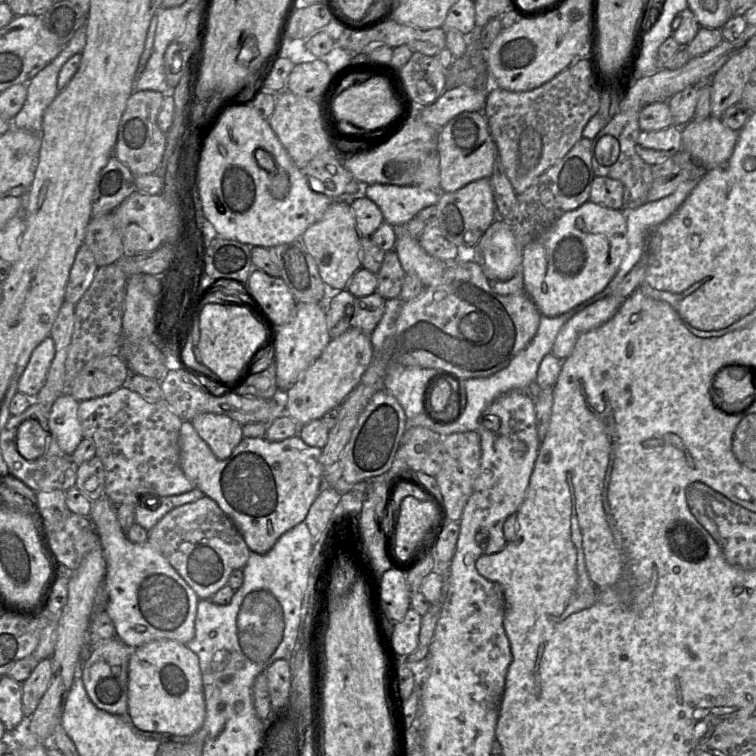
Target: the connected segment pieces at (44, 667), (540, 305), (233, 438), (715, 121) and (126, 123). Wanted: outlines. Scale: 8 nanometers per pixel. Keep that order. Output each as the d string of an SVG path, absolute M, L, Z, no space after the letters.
M51 658L39 661L22 684L22 705L25 717L31 717L46 692L52 674Z
M587 201L523 247L524 291L542 316L560 316L600 293L628 251L626 214Z
M200 413L191 423L219 460L227 459L243 439L242 425L222 414Z
M709 116L701 121L689 121L682 131L682 150L685 150L705 169L725 163L731 156L738 131L730 129L720 118Z
M134 91L129 97L121 117L114 155L125 164L134 176L157 173L164 156L166 133L157 124L164 94L152 91Z

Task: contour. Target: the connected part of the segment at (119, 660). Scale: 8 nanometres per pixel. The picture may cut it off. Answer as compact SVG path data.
M114 637L100 640L84 656L81 678L89 699L98 709L113 715L128 713L128 664L134 649Z

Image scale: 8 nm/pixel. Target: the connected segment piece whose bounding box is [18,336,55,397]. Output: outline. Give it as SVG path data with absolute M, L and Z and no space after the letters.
M46 337L32 352L18 380L18 391L35 397L45 384L51 362L55 356L55 342Z

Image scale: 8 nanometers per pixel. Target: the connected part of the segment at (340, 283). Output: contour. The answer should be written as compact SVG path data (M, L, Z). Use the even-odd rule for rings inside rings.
M349 203L332 204L322 218L301 236L301 241L314 259L319 275L330 290L344 290L353 275L362 267L360 237Z

